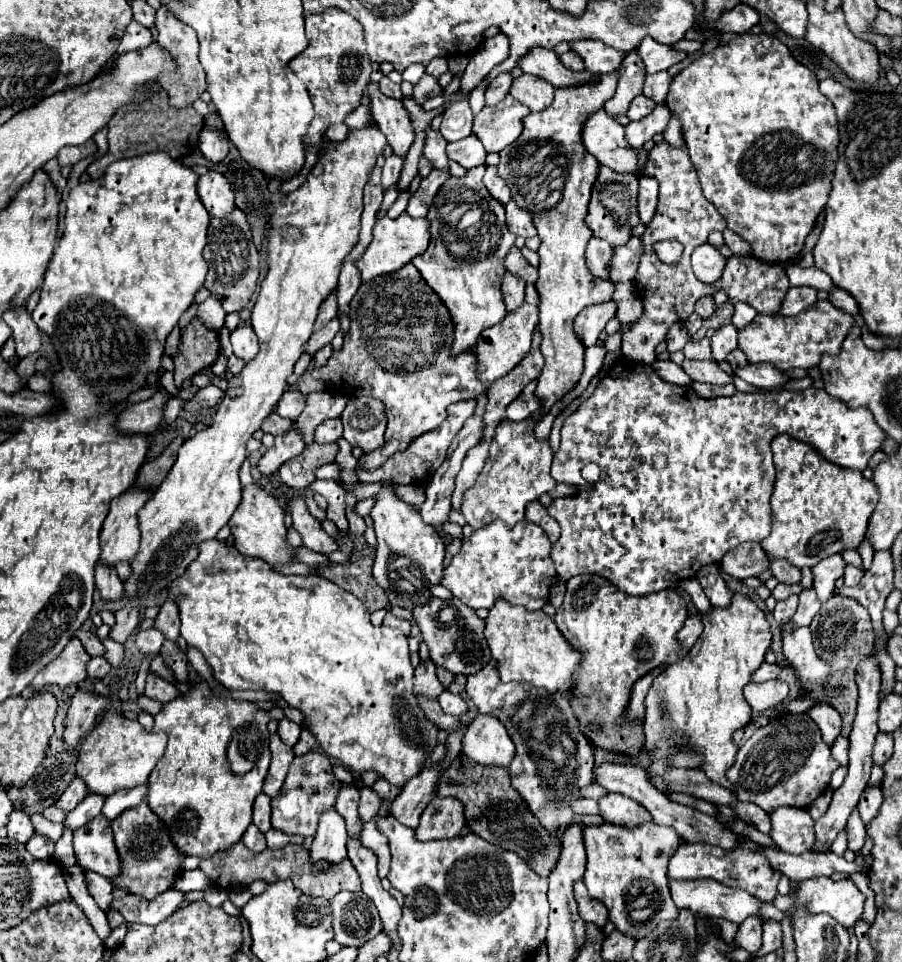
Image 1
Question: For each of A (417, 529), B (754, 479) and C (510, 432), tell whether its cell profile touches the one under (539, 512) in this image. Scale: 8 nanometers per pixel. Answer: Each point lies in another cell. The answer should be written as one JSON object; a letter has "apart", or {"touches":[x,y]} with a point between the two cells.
{"A":"apart","B":{"touches":[557,523]},"C":{"touches":[526,505]}}

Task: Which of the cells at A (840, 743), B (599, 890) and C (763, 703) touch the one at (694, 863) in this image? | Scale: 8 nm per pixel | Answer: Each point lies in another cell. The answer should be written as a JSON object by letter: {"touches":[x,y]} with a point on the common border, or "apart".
{"A":"apart","B":{"touches":[669,859]},"C":"apart"}

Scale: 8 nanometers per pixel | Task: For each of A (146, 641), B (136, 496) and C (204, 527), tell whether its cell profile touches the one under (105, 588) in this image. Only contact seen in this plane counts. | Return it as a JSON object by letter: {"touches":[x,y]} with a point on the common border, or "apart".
{"A":"apart","B":{"touches":[106,563]},"C":{"touches":[123,588]}}

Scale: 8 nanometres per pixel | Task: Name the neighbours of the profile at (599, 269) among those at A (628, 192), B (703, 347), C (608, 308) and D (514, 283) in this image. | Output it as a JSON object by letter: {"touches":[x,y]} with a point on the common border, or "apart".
{"A":{"touches":[603,239]},"B":"apart","C":"apart","D":"apart"}

